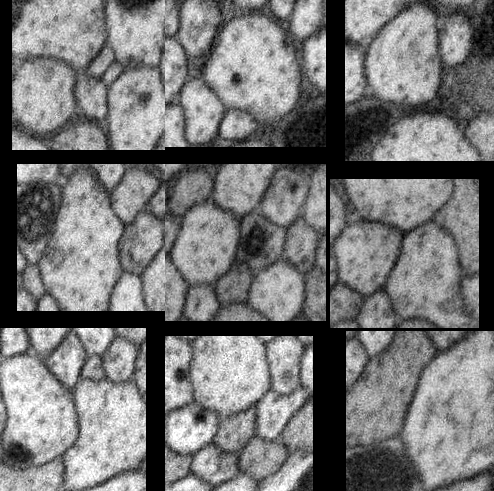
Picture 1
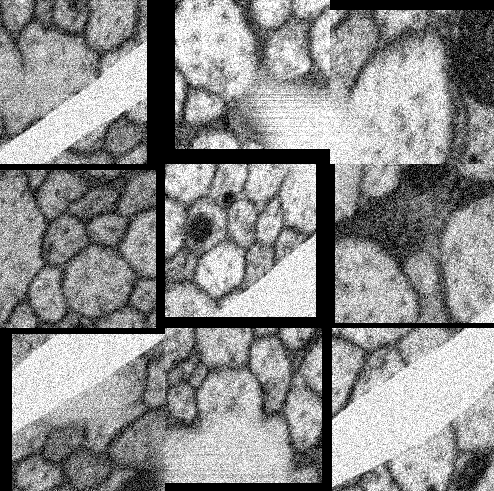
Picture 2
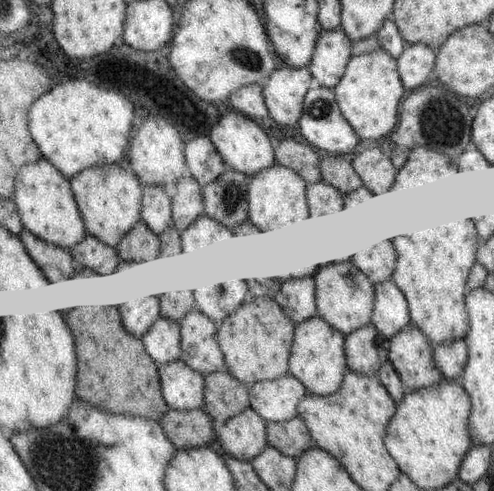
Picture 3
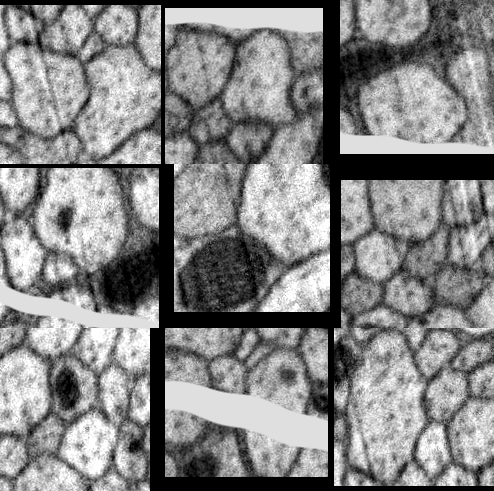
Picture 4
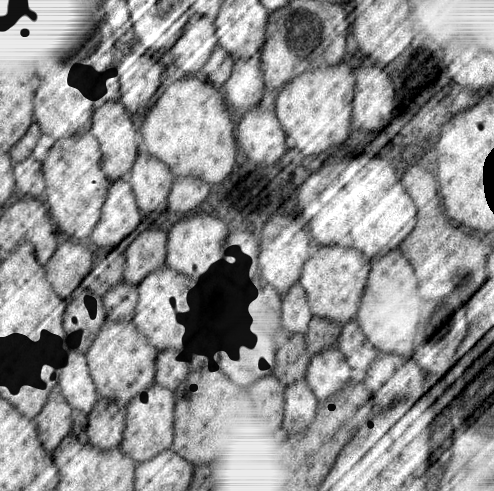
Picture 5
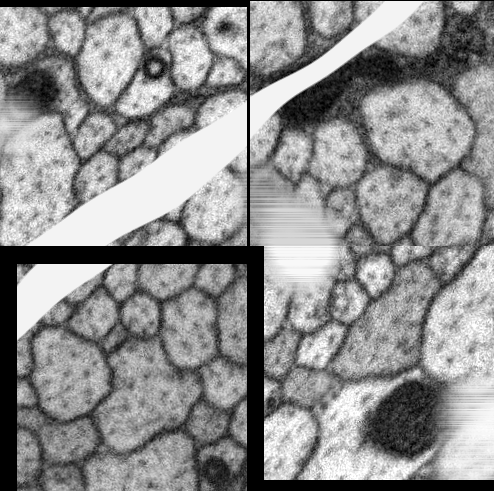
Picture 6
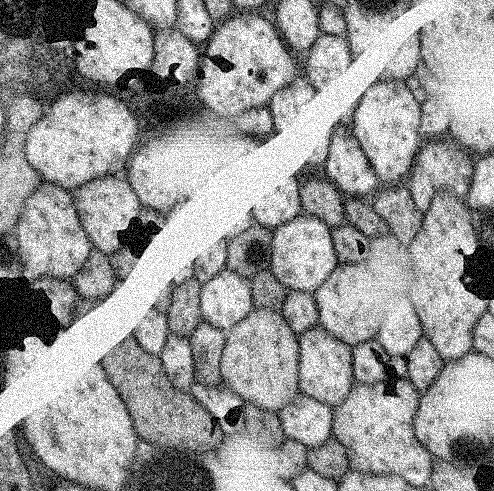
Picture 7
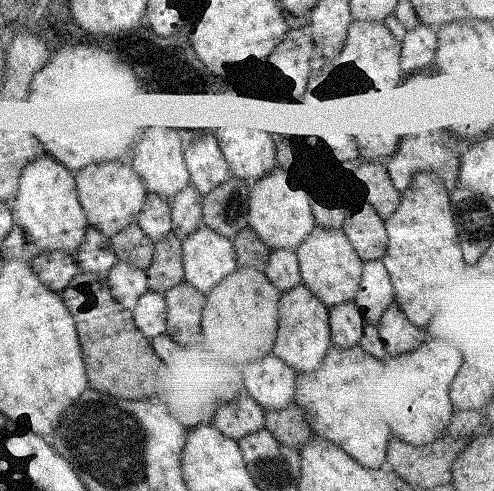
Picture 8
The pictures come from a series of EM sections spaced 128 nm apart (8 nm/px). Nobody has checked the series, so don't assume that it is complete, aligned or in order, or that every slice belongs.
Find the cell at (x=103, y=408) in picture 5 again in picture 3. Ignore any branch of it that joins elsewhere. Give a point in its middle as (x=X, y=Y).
(x=366, y=350)

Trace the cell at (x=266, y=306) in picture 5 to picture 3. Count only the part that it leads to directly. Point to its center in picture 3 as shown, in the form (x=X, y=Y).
(x=187, y=205)

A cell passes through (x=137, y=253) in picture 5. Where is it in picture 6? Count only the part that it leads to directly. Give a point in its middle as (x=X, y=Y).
(x=167, y=122)

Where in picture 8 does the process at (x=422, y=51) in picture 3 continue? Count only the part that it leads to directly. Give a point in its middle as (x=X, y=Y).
(x=418, y=47)

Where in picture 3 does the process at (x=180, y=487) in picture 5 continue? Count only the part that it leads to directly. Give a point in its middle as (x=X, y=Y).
(x=275, y=400)

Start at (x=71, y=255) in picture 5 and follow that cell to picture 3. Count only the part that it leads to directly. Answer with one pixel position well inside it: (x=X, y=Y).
(x=378, y=173)

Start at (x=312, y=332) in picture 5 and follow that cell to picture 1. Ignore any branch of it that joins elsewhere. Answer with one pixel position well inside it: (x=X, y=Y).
(x=341, y=304)

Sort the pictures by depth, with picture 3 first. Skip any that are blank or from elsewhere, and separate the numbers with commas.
3, 6, 4, 8, 1, 7, 2, 5

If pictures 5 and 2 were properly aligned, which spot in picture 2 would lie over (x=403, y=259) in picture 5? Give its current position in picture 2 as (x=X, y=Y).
(x=397, y=364)

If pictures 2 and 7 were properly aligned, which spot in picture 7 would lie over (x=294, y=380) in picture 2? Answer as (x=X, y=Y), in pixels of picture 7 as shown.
(x=304, y=84)

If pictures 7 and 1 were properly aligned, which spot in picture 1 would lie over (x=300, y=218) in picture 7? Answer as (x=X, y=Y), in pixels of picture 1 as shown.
(x=210, y=217)

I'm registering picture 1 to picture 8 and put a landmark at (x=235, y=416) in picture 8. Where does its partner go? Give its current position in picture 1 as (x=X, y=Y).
(x=224, y=456)

